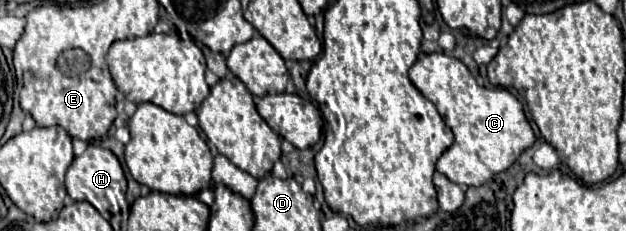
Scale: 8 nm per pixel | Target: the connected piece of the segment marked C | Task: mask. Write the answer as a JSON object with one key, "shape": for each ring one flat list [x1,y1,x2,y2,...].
{"shape":[[434,52,422,56,412,68,410,68,410,80,412,84,436,106,442,120,450,126,454,132,454,144,440,156,436,162,436,170,444,174,448,180,460,186,482,186,484,182,492,180,498,172,510,168,514,160,534,144,534,130,530,122,524,116,522,104,504,88,482,88,476,84,474,76,468,72,468,68,454,56]]}

